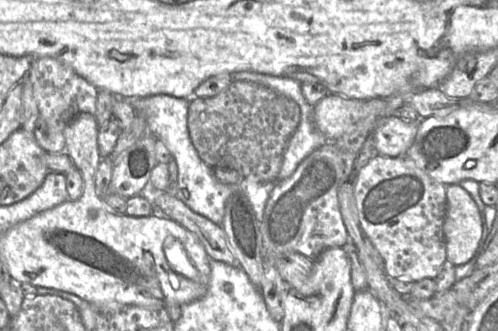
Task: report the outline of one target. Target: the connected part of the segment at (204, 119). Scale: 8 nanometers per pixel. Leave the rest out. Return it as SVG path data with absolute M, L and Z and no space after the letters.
M232 81L214 97L189 99L188 131L199 157L211 168L223 167L236 170L241 178L254 177L260 182L276 182L283 163L283 155L291 136L300 124L299 105L262 85L248 81Z

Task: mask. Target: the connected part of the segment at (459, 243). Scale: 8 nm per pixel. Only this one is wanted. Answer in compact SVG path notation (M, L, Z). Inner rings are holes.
M459 184L446 185L446 214L443 224L447 261L454 266L469 262L482 235L479 209Z

